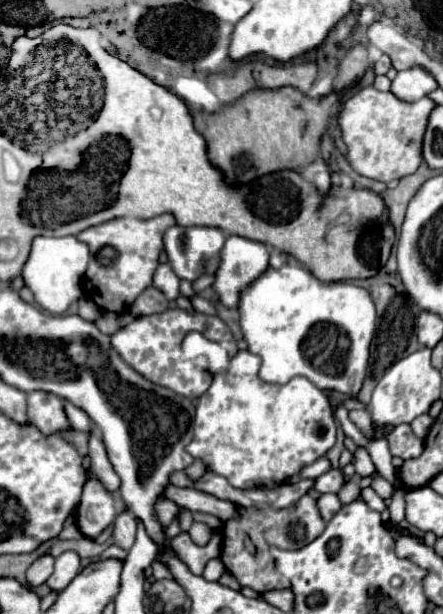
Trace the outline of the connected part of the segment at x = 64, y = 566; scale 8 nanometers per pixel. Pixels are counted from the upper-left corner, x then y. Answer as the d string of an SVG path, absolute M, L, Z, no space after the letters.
M65 551L63 555L59 555L55 559L55 571L47 579L47 585L55 591L61 591L73 581L73 577L79 573L79 569L81 569L79 555L75 551Z

